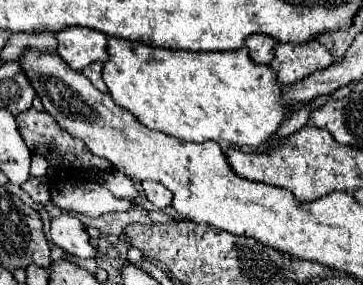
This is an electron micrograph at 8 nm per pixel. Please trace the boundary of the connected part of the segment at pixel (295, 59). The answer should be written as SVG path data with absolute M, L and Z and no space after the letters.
M311 40L307 44L277 42L275 58L269 66L277 74L279 84L295 84L305 76L331 66L333 62L333 54L319 44L319 40Z

